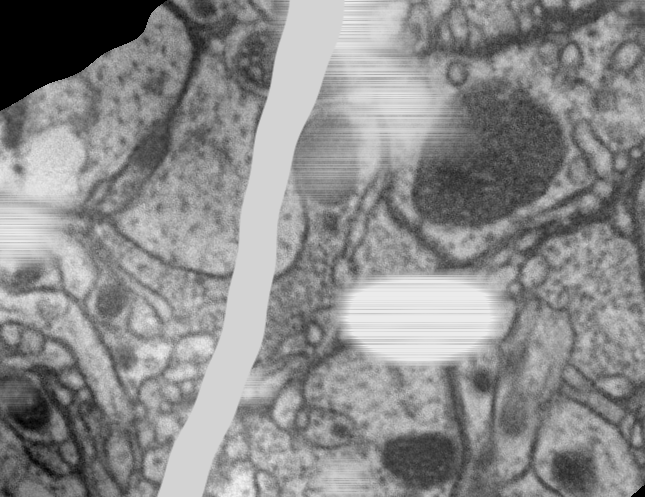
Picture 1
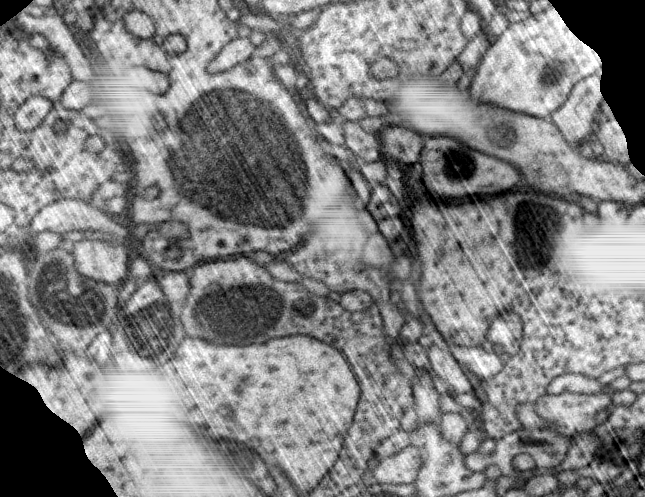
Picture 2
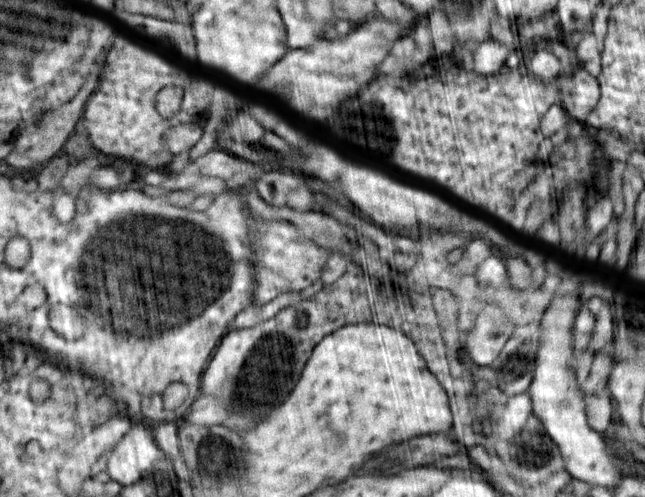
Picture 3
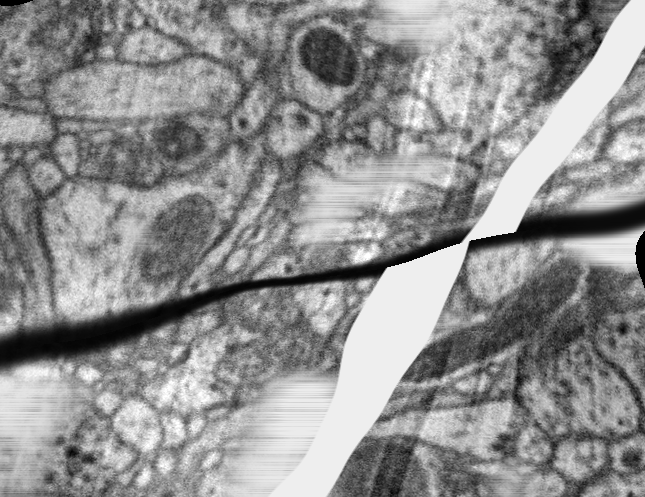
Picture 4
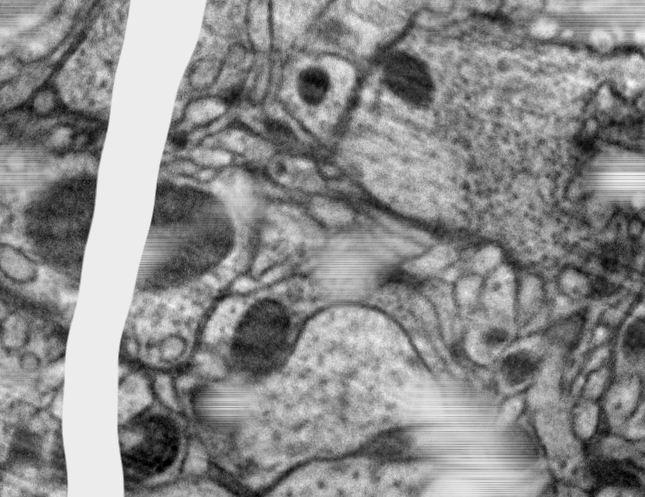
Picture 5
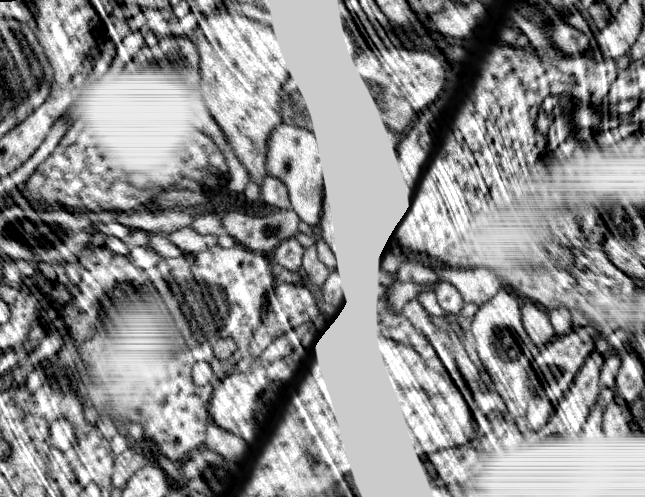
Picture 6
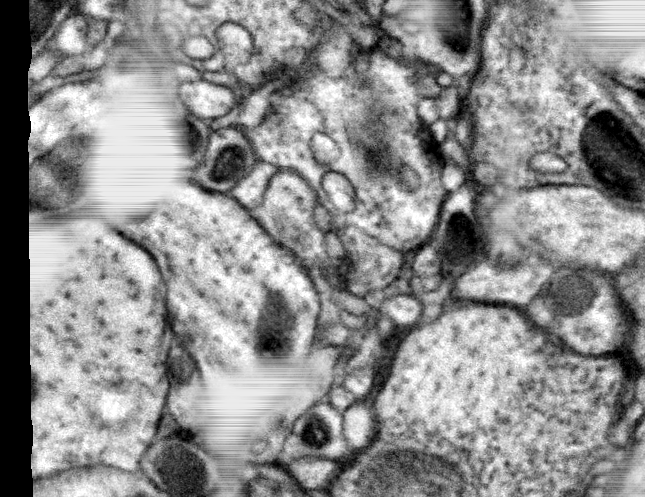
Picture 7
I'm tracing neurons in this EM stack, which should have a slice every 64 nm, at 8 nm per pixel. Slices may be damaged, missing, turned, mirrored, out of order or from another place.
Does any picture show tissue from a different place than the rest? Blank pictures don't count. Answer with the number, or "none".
4

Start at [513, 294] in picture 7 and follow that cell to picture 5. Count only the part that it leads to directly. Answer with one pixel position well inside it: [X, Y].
[320, 91]

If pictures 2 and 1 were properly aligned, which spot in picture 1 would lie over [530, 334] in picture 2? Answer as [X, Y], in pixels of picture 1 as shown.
[318, 455]

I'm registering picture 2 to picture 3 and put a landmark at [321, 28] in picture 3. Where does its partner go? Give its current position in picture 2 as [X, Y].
[583, 133]

